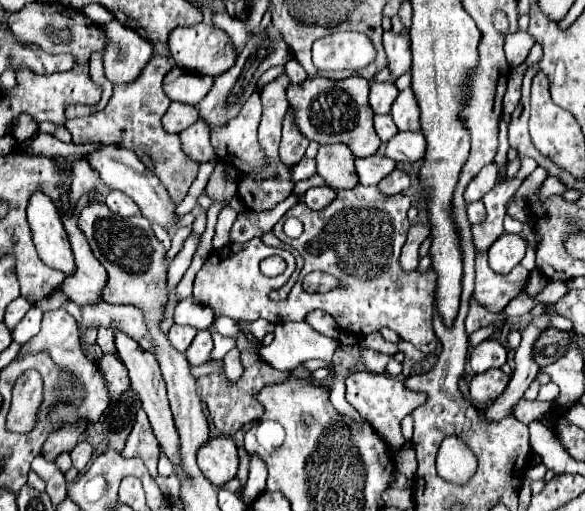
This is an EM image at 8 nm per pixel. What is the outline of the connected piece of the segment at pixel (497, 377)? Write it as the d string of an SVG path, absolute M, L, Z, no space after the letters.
M493 368L489 372L483 372L483 374L477 374L473 376L469 388L471 388L471 398L477 402L477 404L487 404L487 402L493 402L497 400L503 390L507 388L509 384L509 378L503 370L499 368Z

